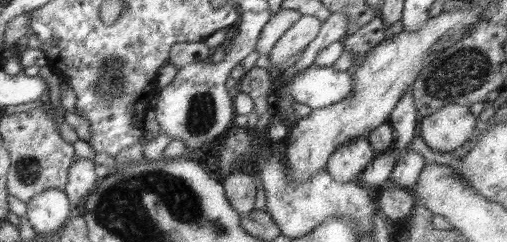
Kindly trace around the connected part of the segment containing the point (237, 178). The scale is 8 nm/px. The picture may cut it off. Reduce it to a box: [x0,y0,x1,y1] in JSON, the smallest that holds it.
[223,171,257,216]

